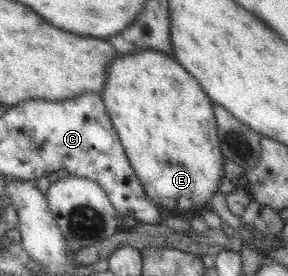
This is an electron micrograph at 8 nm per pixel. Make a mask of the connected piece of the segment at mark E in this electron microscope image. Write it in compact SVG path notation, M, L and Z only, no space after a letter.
M141 49L126 55L117 54L107 63L105 70L107 77L100 97L124 148L125 157L147 198L167 214L185 216L206 209L211 195L218 192L219 180L223 178L223 156L217 138L213 103L199 83L172 55L157 50Z

